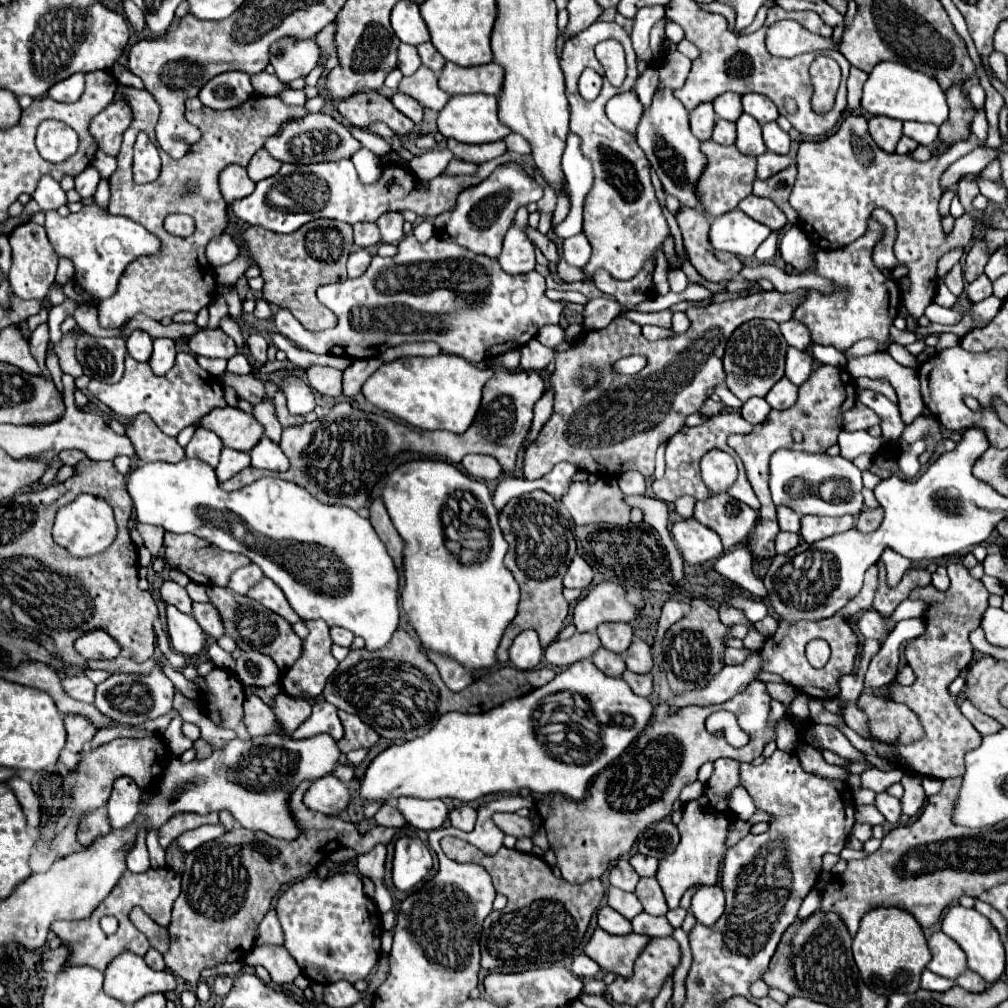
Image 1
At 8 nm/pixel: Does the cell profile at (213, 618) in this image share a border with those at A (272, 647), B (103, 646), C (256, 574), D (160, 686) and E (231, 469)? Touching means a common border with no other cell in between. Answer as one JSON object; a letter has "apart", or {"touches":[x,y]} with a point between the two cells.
{"A":{"touches":[219,615]},"B":"apart","C":"apart","D":"apart","E":"apart"}

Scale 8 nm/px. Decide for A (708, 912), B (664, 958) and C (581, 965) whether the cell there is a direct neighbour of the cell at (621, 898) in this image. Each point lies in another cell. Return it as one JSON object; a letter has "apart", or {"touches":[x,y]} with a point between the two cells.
{"A":"apart","B":"apart","C":"apart"}

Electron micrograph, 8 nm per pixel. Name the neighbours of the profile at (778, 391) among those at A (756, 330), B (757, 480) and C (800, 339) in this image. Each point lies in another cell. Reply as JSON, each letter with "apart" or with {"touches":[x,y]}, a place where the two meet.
{"A":{"touches":[773,386]},"B":{"touches":[793,403]},"C":"apart"}

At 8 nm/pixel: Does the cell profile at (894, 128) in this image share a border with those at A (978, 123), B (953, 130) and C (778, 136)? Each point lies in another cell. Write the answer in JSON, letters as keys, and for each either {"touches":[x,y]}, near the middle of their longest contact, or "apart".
{"A":"apart","B":"apart","C":"apart"}

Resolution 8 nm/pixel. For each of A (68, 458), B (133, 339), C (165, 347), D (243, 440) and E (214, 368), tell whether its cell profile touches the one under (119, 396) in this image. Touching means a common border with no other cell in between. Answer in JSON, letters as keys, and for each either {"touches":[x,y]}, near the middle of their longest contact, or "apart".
{"A":"apart","B":{"touches":[135,358]},"C":{"touches":[167,371]},"D":{"touches":[209,411]},"E":{"touches":[204,369]}}

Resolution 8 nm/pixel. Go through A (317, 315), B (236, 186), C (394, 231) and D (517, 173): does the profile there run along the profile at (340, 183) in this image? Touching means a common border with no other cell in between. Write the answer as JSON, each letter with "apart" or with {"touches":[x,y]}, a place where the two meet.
{"A":{"touches":[300,226]},"B":{"touches":[244,196]},"C":{"touches":[387,212]},"D":{"touches":[472,186]}}

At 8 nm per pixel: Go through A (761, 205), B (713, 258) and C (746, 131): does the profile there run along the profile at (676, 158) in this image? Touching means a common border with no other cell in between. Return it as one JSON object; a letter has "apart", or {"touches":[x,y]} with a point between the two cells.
{"A":"apart","B":{"touches":[689,206]},"C":"apart"}

